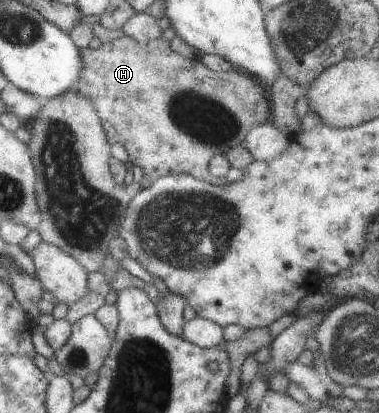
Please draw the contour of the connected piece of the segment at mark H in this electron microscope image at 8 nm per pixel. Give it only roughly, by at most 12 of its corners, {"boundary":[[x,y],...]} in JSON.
{"boundary":[[161,38],[82,48],[76,93],[142,169],[208,180],[266,90]]}

